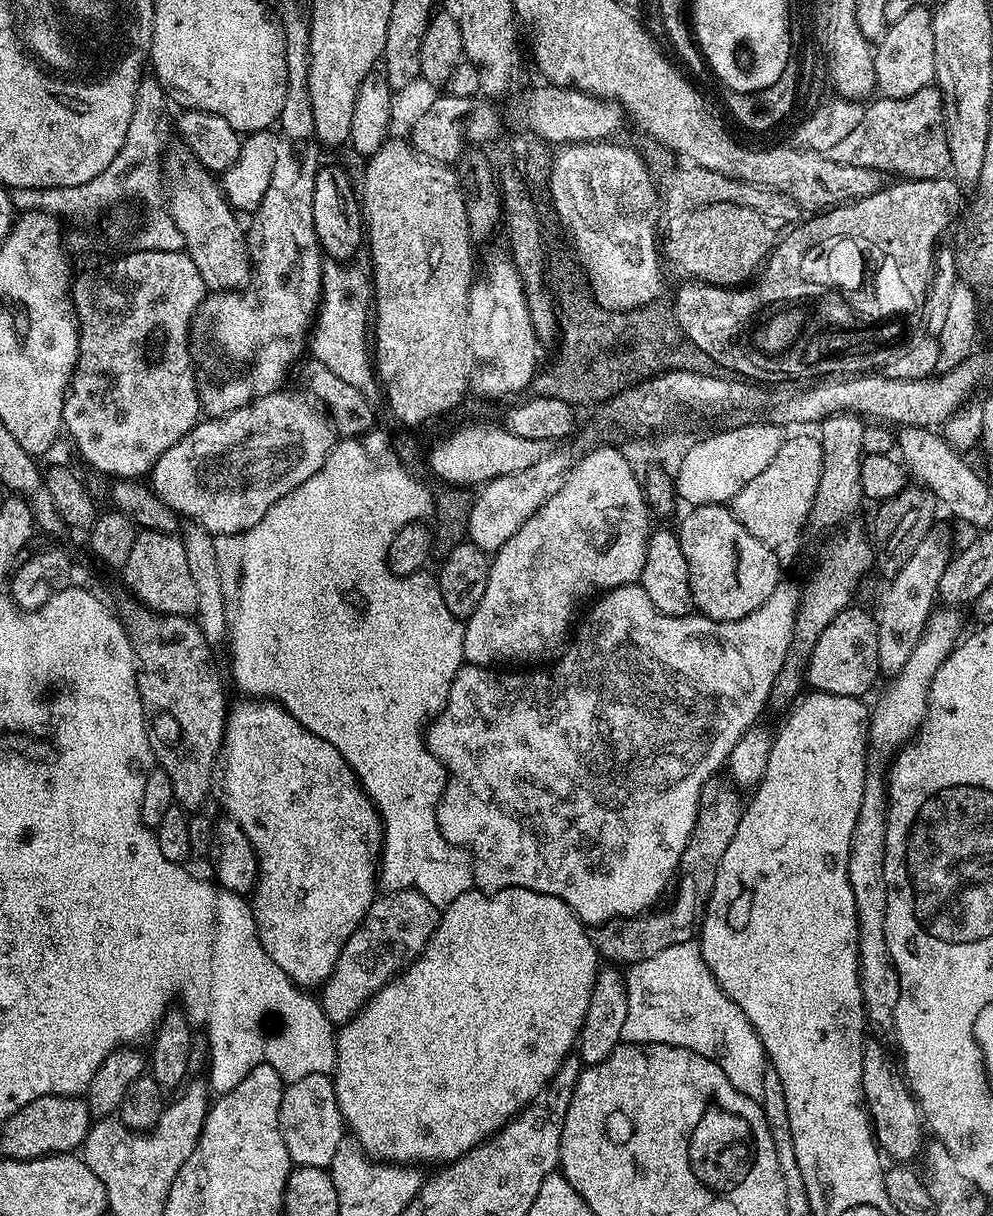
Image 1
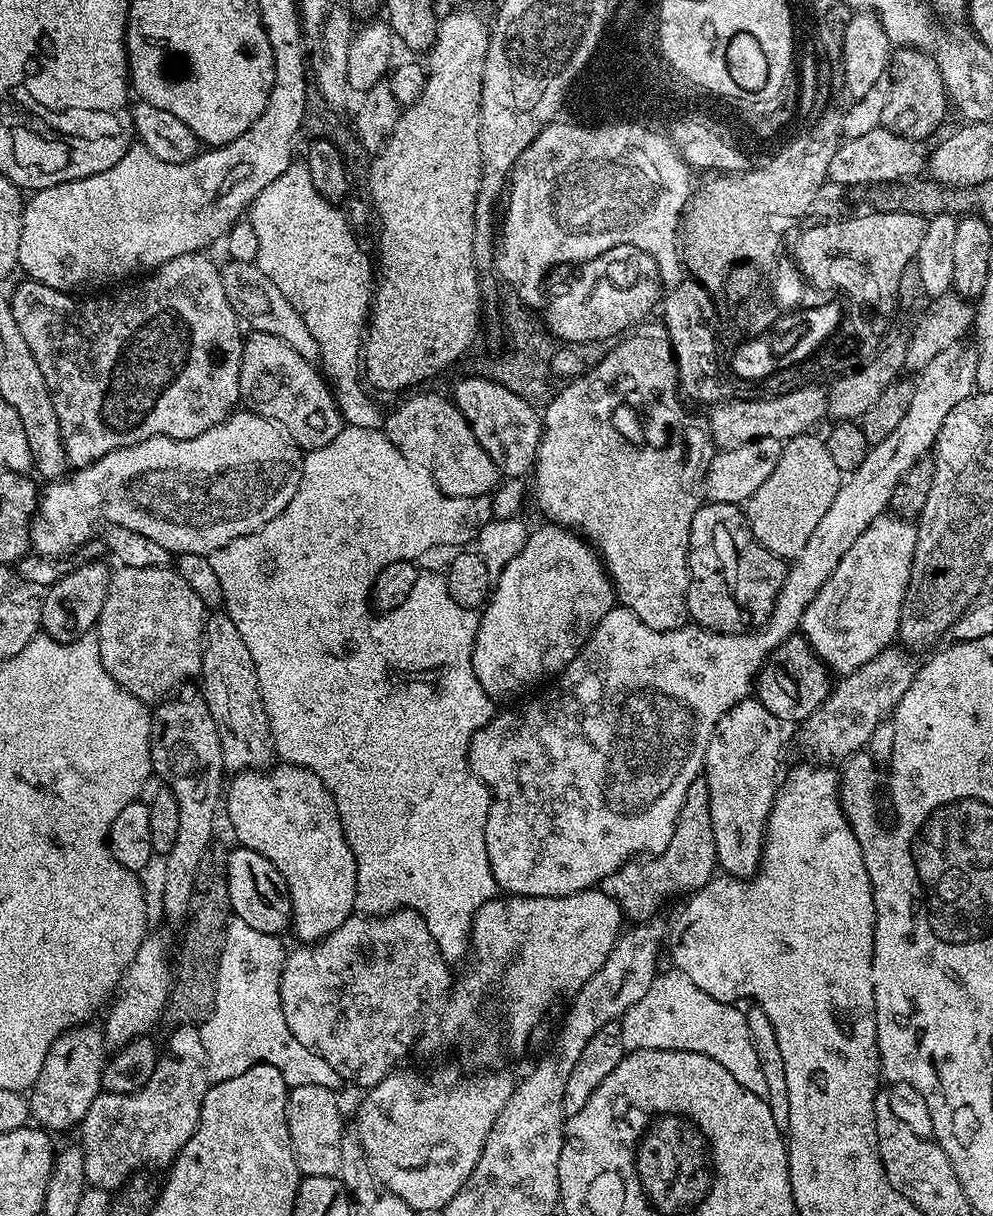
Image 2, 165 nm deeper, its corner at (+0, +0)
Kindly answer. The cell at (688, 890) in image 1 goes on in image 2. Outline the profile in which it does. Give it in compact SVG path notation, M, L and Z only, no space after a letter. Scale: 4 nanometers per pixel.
M701 774L694 778L694 782L690 782L690 790L686 790L686 802L682 802L682 810L676 819L676 829L670 838L670 846L666 846L666 850L662 850L657 856L629 860L618 870L614 870L614 874L602 878L598 887L600 891L605 892L607 896L618 902L620 911L629 921L643 922L653 919L659 913L656 911L667 900L672 900L675 896L680 895L683 897L685 894L697 892L699 888L705 888L717 868L714 822L710 822L710 787L707 785L707 778Z

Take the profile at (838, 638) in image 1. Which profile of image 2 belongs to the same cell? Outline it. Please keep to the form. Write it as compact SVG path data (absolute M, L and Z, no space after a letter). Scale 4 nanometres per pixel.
M793 634L787 636L769 654L754 685L754 696L781 722L790 722L792 726L796 726L810 718L810 714L814 714L814 710L822 706L831 692L833 681L828 680L828 676L830 677L828 665L816 656L816 651L808 645L808 639L803 634Z

